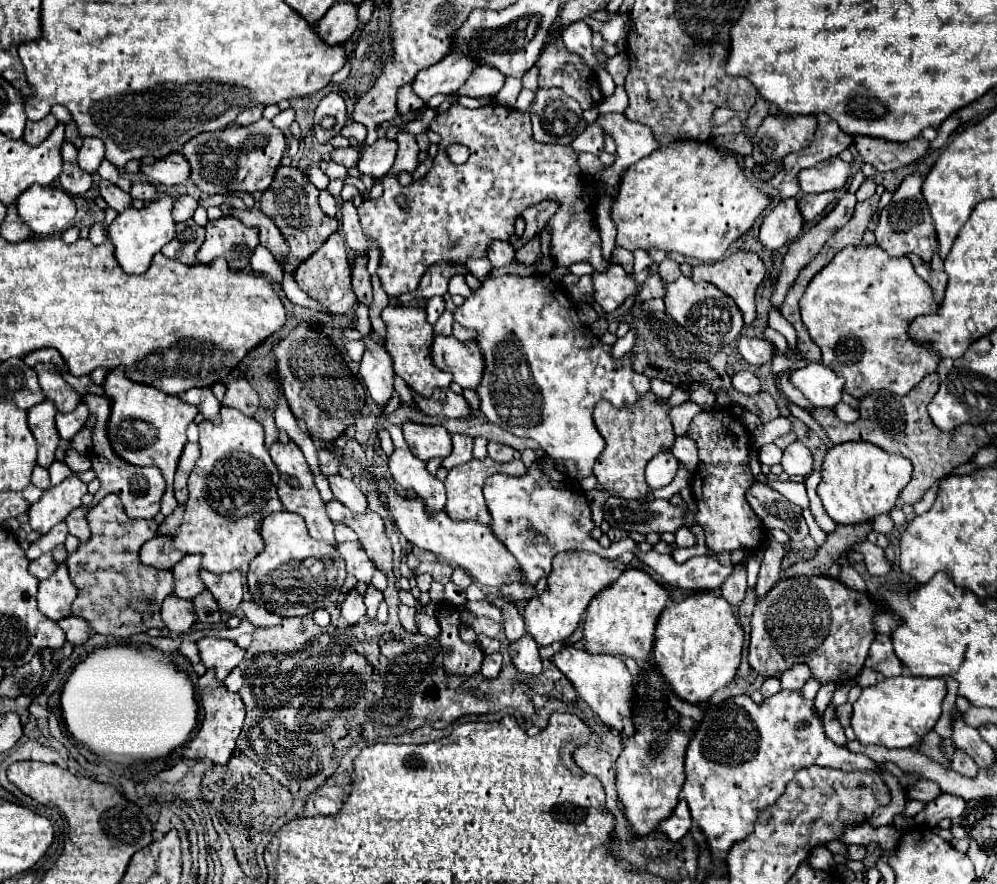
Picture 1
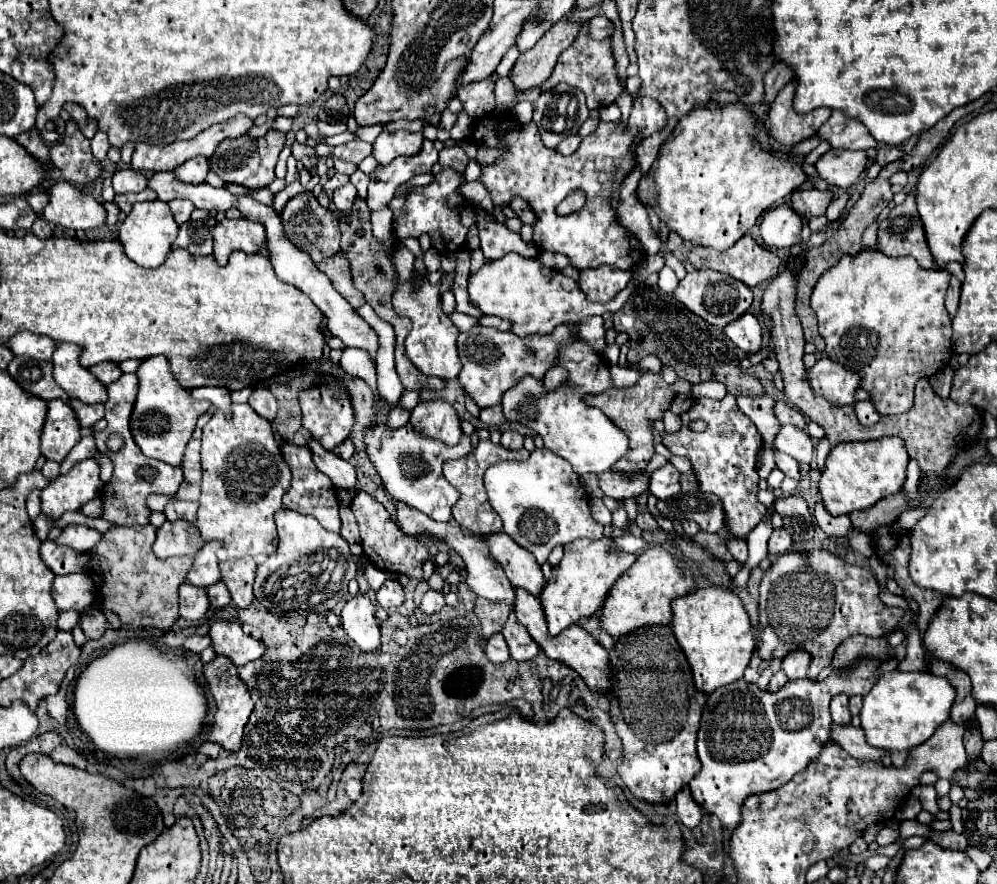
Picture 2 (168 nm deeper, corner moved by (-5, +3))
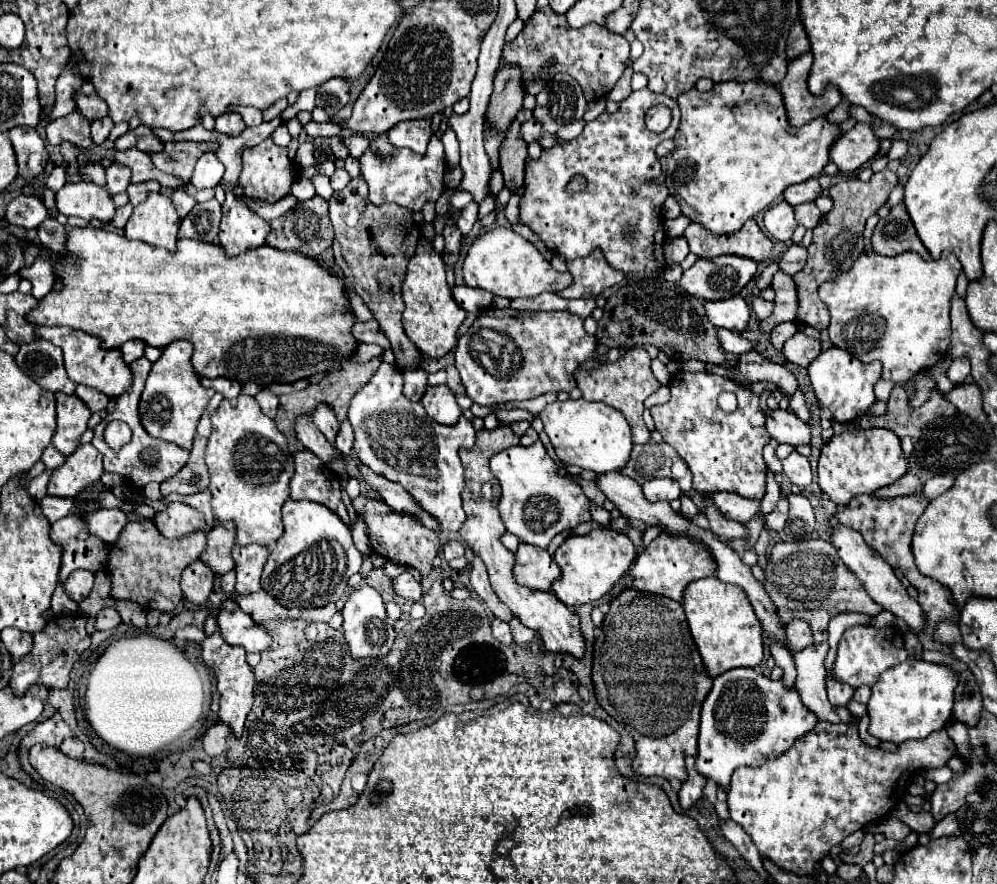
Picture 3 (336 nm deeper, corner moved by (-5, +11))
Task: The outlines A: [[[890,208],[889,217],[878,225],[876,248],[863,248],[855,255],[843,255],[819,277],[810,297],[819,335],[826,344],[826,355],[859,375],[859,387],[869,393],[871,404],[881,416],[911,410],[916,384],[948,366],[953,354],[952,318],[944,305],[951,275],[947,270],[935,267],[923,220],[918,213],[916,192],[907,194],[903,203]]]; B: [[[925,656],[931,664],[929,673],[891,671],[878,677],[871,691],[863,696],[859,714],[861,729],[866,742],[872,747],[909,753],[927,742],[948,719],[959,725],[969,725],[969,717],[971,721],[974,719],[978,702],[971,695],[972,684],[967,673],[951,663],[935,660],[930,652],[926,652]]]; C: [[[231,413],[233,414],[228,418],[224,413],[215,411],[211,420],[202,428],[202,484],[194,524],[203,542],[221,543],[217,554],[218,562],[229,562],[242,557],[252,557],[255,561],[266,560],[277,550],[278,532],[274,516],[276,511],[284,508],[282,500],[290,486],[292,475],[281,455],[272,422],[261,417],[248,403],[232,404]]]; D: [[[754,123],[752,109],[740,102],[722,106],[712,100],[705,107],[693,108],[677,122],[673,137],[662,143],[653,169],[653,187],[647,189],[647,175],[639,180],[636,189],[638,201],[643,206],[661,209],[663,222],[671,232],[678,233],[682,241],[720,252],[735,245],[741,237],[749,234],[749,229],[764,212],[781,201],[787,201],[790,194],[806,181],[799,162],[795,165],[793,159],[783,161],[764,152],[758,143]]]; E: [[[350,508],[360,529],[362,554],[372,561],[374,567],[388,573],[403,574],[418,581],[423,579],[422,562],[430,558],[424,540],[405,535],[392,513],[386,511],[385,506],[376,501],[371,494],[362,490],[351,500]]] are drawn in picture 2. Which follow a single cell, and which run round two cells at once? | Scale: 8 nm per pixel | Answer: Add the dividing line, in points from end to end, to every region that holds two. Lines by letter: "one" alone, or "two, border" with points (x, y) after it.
A: two, border (875, 248), (878, 248), (888, 256), (910, 255), (923, 268), (934, 267)
B: two, border (929, 672), (945, 676), (955, 688), (955, 696), (949, 709), (950, 717)
C: one
D: one
E: one

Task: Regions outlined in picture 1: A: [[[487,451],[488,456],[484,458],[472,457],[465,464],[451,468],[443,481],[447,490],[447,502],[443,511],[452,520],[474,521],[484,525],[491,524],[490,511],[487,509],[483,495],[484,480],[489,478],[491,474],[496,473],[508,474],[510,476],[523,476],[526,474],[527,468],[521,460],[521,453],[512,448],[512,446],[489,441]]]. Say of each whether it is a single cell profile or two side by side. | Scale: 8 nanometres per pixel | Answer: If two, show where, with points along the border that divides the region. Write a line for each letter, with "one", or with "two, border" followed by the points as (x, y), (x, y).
A: two, border (487, 456), (497, 461), (520, 459)

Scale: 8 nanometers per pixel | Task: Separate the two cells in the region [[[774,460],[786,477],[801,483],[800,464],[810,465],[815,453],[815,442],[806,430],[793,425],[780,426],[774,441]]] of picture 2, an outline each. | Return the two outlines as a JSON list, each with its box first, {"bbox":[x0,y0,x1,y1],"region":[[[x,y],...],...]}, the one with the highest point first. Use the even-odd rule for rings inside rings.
[{"bbox":[774,425,815,465],"region":[[[793,425],[780,426],[774,441],[774,450],[782,451],[799,464],[810,465],[815,453],[815,442],[806,430],[797,429]]]},{"bbox":[773,450,802,483],"region":[[[774,450],[773,455],[775,455],[774,460],[781,471],[783,471],[786,477],[791,477],[791,479],[801,483],[802,477],[800,476],[800,464],[796,462],[793,457],[790,457],[786,453],[782,453],[782,451]]]}]

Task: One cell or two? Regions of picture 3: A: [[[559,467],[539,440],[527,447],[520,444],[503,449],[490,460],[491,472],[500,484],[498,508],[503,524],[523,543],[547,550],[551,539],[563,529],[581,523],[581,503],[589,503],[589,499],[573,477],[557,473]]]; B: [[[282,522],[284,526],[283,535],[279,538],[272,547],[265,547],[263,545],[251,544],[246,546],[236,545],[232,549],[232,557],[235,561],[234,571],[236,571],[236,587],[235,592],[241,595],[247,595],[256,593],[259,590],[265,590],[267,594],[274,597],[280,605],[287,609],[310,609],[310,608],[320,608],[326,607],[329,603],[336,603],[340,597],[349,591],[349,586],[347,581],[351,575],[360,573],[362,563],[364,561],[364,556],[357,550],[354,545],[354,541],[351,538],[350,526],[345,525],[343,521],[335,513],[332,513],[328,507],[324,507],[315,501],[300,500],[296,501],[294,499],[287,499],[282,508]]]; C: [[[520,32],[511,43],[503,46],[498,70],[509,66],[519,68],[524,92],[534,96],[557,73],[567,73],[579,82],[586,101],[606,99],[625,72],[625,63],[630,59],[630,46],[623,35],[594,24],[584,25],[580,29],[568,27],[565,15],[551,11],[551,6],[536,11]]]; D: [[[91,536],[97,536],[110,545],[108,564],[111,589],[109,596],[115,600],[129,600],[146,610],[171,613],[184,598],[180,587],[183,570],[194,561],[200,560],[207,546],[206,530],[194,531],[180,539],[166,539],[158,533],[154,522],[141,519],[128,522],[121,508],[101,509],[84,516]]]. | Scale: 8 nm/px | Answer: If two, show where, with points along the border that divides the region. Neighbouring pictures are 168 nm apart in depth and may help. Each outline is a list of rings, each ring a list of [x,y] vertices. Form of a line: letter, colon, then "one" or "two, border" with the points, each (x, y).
A: one
B: two, border (270, 547), (260, 576), (260, 587), (262, 589)
C: one
D: two, border (128, 522), (122, 528), (116, 542), (110, 546)

